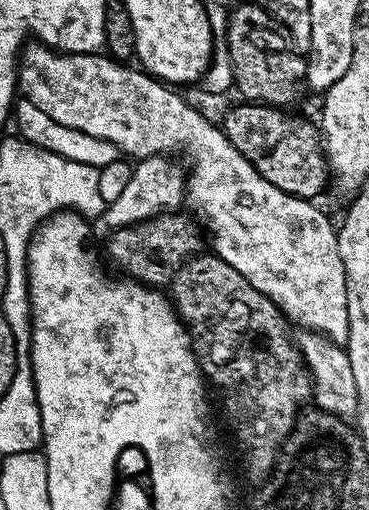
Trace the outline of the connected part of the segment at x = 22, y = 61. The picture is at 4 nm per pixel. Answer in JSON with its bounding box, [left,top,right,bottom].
[17,42,349,345]

